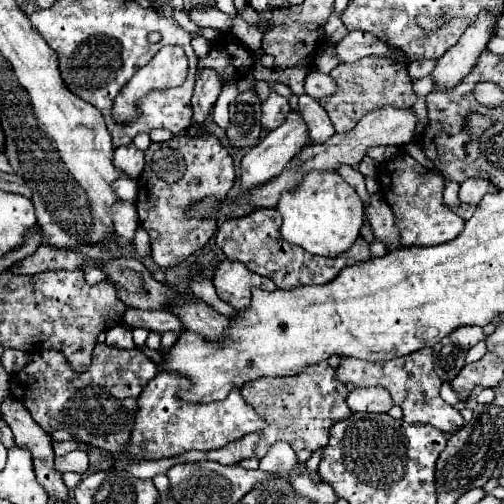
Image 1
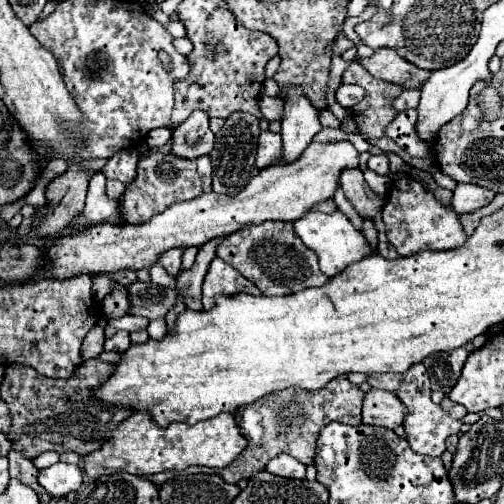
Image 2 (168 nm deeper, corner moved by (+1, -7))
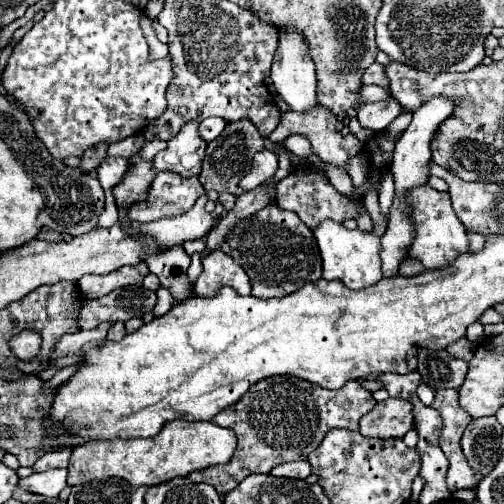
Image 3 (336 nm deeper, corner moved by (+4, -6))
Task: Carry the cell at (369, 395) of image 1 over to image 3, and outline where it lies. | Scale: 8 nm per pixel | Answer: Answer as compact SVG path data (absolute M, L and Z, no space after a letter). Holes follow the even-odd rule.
M394 397L376 403L376 407L360 419L360 433L376 439L402 439L412 427L412 405Z

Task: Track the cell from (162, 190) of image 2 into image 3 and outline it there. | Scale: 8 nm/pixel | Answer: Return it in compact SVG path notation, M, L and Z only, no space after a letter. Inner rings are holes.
M158 173L150 191L148 199L142 203L136 203L128 209L128 215L132 221L150 223L156 219L180 215L184 211L190 211L192 205L200 195L204 195L204 187L200 185L198 177L184 179L176 173Z

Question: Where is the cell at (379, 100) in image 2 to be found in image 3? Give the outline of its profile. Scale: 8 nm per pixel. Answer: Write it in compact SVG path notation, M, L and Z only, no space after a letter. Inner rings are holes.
M374 63L366 73L364 73L364 83L374 83L374 85L380 85L380 87L386 87L388 89L388 77L384 75L384 65L380 63Z

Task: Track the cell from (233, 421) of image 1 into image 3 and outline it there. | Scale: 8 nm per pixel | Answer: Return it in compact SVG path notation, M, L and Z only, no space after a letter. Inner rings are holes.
M168 421L158 435L146 439L112 439L90 441L82 447L74 447L68 465L68 485L82 485L94 479L120 477L132 487L154 487L156 483L170 481L174 477L186 477L192 471L206 469L210 465L228 463L236 451L236 435L232 429L218 427L210 421Z

